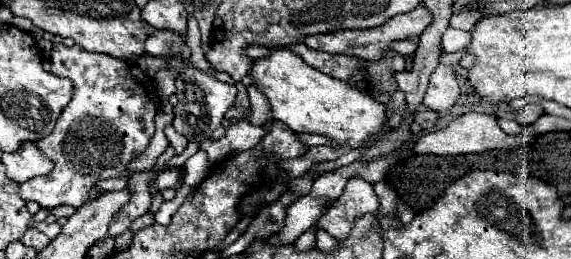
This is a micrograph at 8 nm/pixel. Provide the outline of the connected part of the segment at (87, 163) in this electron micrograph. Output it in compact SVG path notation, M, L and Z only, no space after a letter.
M64 43L54 45L50 63L54 75L68 77L74 83L74 97L62 111L54 131L36 143L38 149L44 151L44 155L54 159L56 169L40 179L22 183L20 195L26 201L36 201L42 209L52 209L58 205L72 205L78 209L88 201L90 189L100 179L118 177L122 171L126 171L128 163L148 147L154 135L154 117L160 107L160 99L156 95L152 79L148 79L148 75L144 75L144 71L136 67L136 63L124 63L122 59L112 59L110 55L102 53L88 53L80 45L66 47Z

